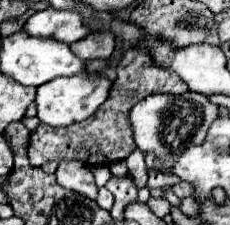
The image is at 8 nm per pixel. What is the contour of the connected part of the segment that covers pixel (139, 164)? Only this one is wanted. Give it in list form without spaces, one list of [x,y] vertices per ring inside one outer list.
[[[134,150],[128,158],[126,158],[126,164],[128,164],[128,170],[130,170],[130,176],[134,178],[134,184],[136,188],[144,188],[146,186],[146,180],[148,180],[148,174],[146,174],[146,164],[144,164],[144,152],[142,150]]]

